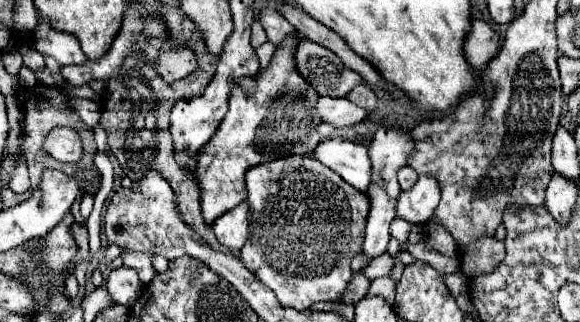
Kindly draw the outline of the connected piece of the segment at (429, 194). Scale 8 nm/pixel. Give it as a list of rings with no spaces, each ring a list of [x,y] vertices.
[[[419,176],[409,192],[401,192],[397,200],[397,216],[413,224],[425,224],[439,204],[439,184],[431,176]]]

